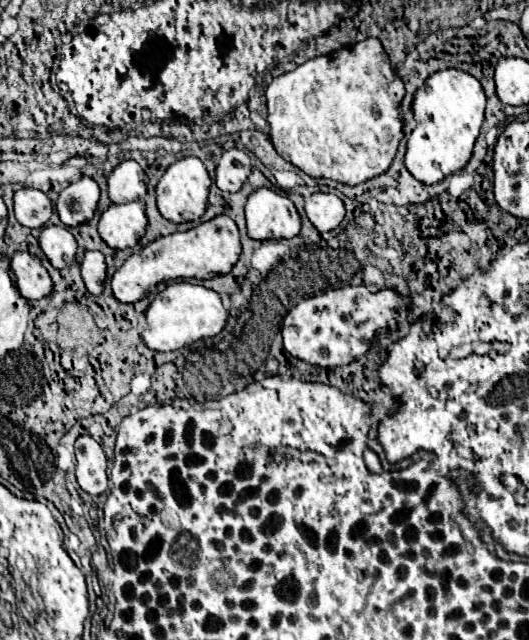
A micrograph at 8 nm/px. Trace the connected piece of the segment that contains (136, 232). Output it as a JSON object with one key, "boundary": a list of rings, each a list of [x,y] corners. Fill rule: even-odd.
{"boundary":[[[139,202],[111,204],[99,220],[101,238],[115,250],[133,248],[145,236],[145,228],[147,214]]]}

